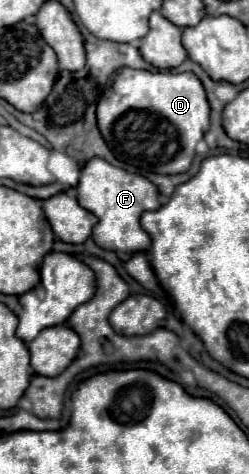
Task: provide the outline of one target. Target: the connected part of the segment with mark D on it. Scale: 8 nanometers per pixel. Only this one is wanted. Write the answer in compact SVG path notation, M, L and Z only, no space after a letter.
M123 68L113 80L107 82L107 88L97 104L97 124L117 160L127 164L137 172L159 172L159 174L179 174L187 172L197 142L209 130L209 104L203 90L203 84L193 72L171 74L171 72L149 72Z

